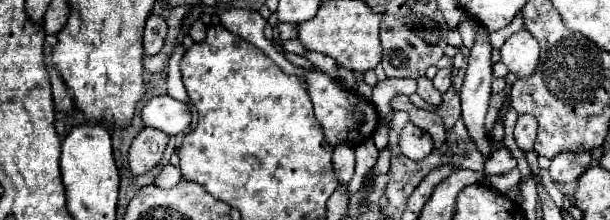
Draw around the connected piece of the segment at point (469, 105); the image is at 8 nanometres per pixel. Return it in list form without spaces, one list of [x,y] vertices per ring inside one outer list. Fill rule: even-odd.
[[[478,25],[476,43],[470,49],[466,77],[464,77],[464,83],[462,83],[462,89],[460,89],[460,101],[462,101],[464,123],[470,131],[470,137],[478,145],[478,149],[484,153],[484,157],[488,157],[492,153],[492,145],[490,145],[490,141],[486,139],[486,133],[484,133],[484,115],[488,111],[488,101],[490,101],[490,83],[492,83],[492,45],[490,45],[490,39],[488,39],[488,31],[482,25]]]

